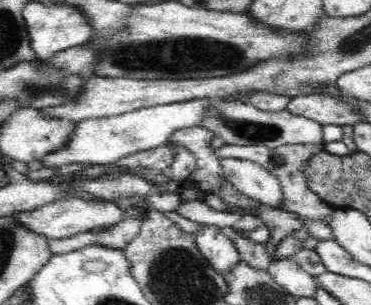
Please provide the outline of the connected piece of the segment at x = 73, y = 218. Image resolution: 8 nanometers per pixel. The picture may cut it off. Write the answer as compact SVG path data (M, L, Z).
M74 196L46 204L34 211L18 213L18 220L27 226L29 230L35 231L49 239L63 239L73 237L81 232L89 231L93 227L113 226L123 218L124 211L116 201L85 201Z

